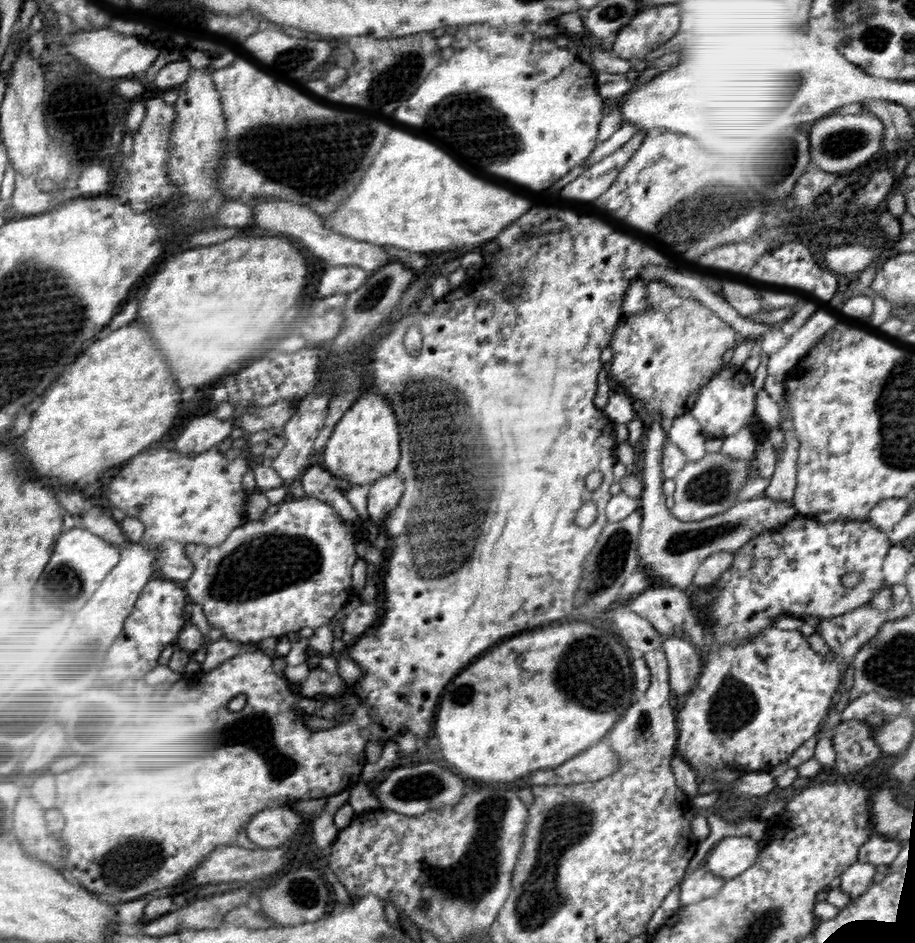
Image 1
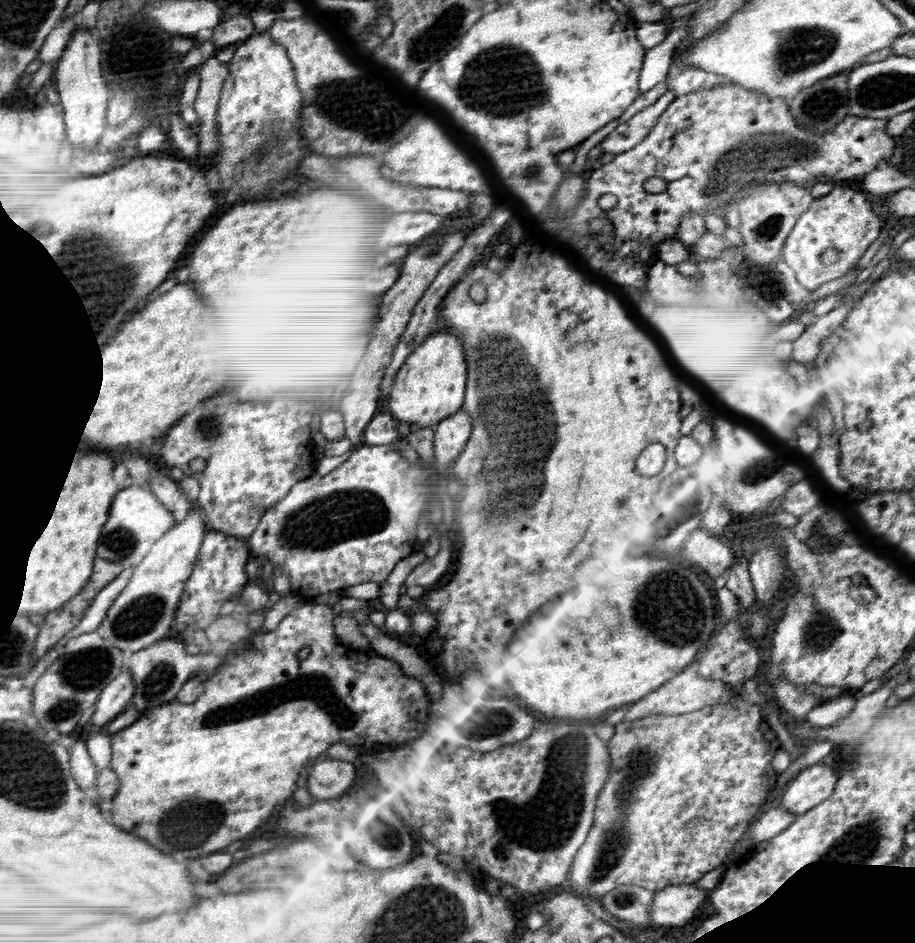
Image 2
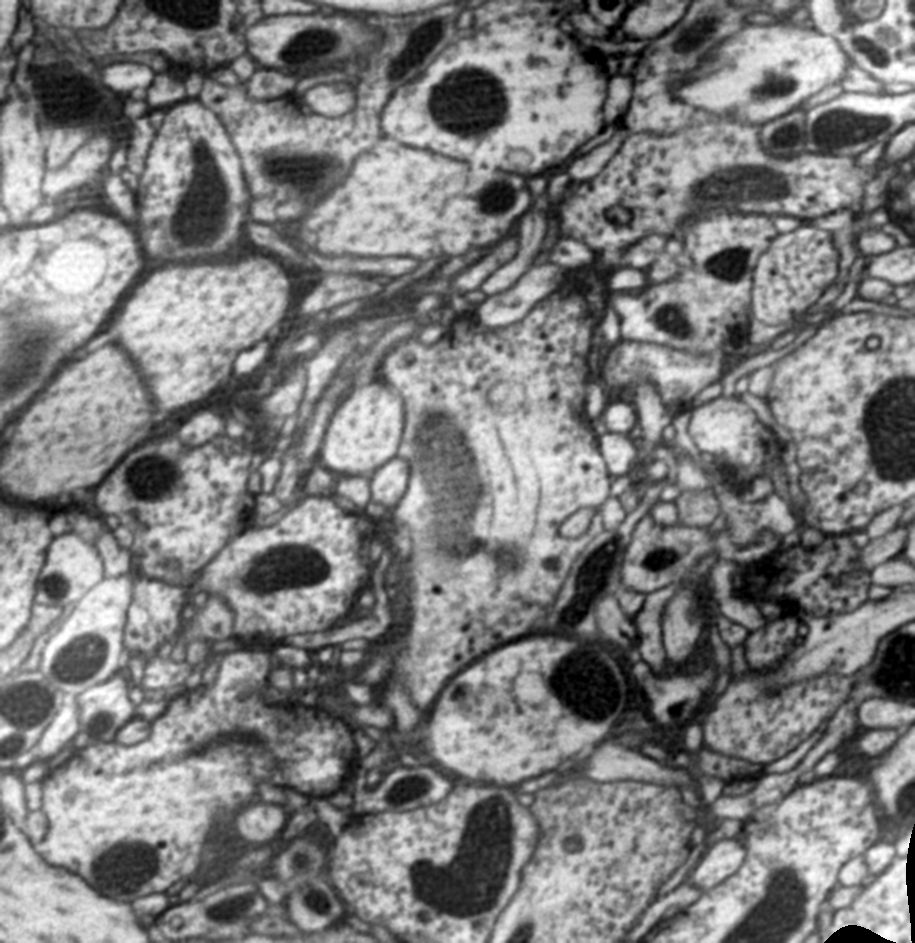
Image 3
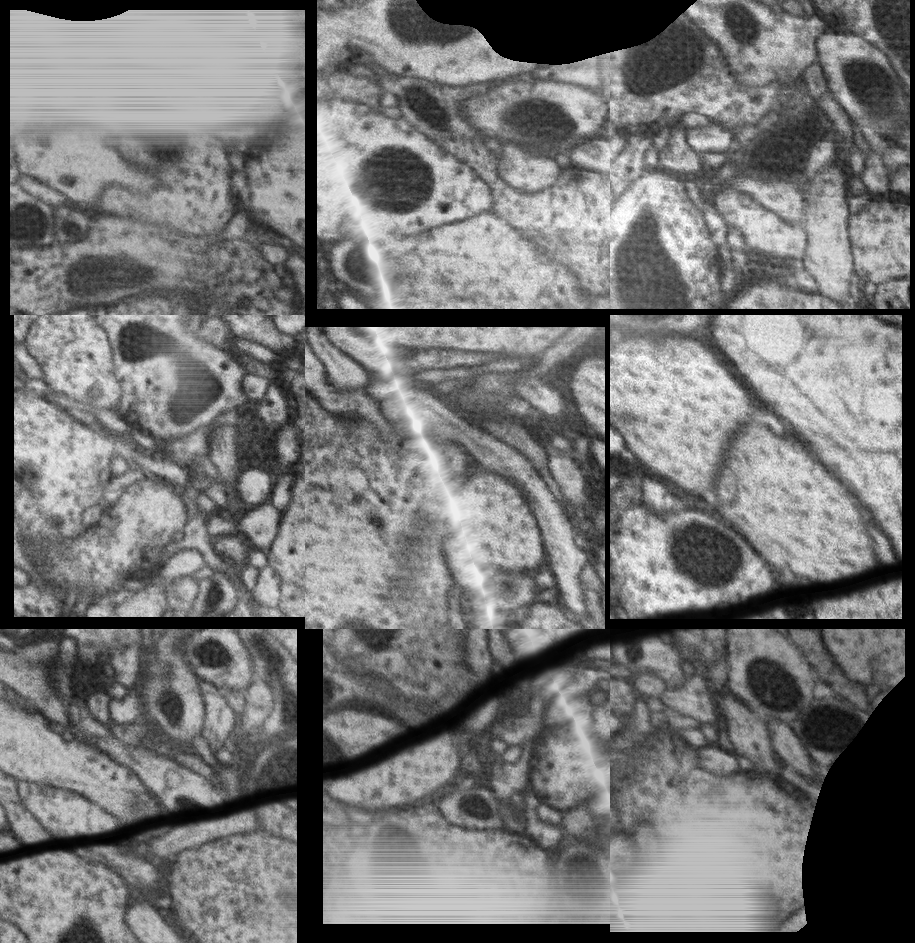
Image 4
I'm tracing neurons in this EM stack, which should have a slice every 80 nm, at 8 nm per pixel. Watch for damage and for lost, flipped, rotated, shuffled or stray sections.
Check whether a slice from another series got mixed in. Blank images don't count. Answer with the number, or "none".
none

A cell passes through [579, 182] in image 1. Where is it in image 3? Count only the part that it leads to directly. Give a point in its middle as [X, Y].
[585, 167]

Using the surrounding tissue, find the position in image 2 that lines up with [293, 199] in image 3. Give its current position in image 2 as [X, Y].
[364, 134]

